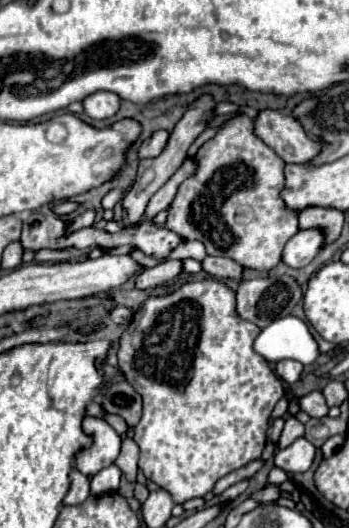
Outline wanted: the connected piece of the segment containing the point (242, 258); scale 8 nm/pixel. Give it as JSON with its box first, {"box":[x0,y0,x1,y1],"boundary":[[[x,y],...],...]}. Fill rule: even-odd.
{"box":[165,115,299,271],"boundary":[[[239,115],[221,125],[215,137],[203,143],[193,155],[193,159],[197,159],[197,171],[185,177],[181,187],[177,189],[177,195],[169,205],[165,227],[169,231],[179,233],[185,241],[201,241],[209,255],[229,257],[241,267],[251,267],[257,271],[273,269],[281,261],[283,245],[299,231],[297,217],[289,213],[283,207],[283,201],[279,199],[285,183],[285,161],[255,135],[255,123],[247,115]]]}

